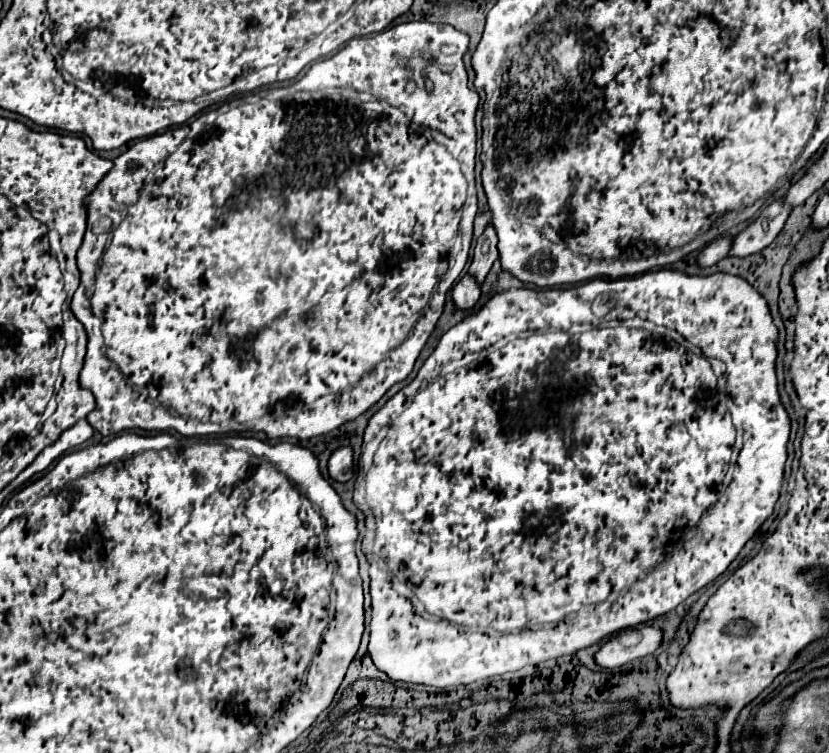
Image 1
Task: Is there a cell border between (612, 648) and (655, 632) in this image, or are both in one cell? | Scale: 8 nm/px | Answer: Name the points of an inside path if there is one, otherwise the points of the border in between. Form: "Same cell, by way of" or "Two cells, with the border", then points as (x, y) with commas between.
Same cell, by way of (629, 655)

